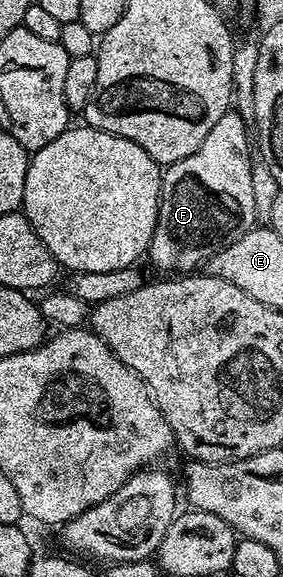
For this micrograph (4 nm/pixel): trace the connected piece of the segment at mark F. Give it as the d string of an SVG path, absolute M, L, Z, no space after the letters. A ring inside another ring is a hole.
M229 111L217 119L217 124L205 135L205 140L193 155L177 163L166 166L161 173L161 192L159 194L159 222L155 224L149 258L163 275L191 275L198 267L206 266L207 260L217 251L229 247L241 235L256 228L253 199L253 141L247 138L249 125L236 111Z

